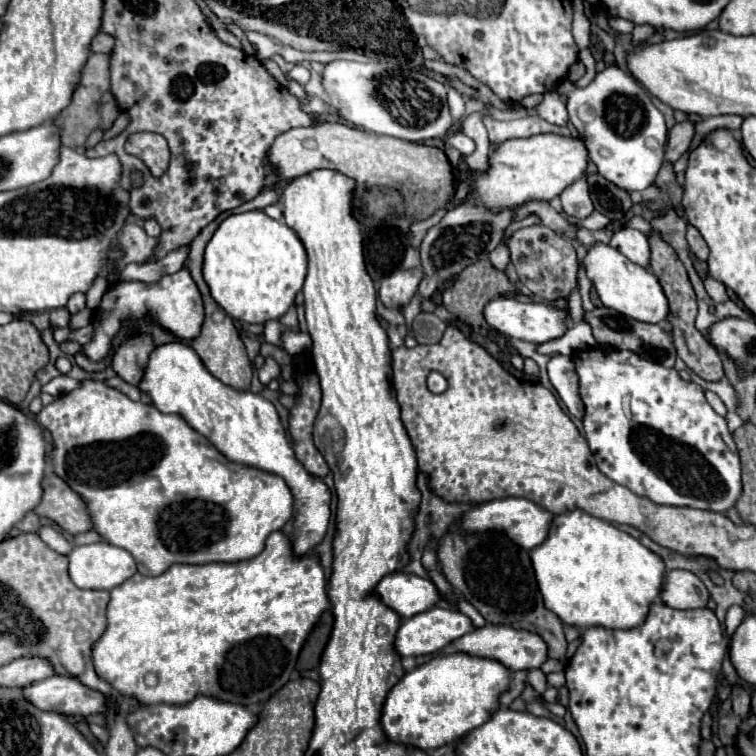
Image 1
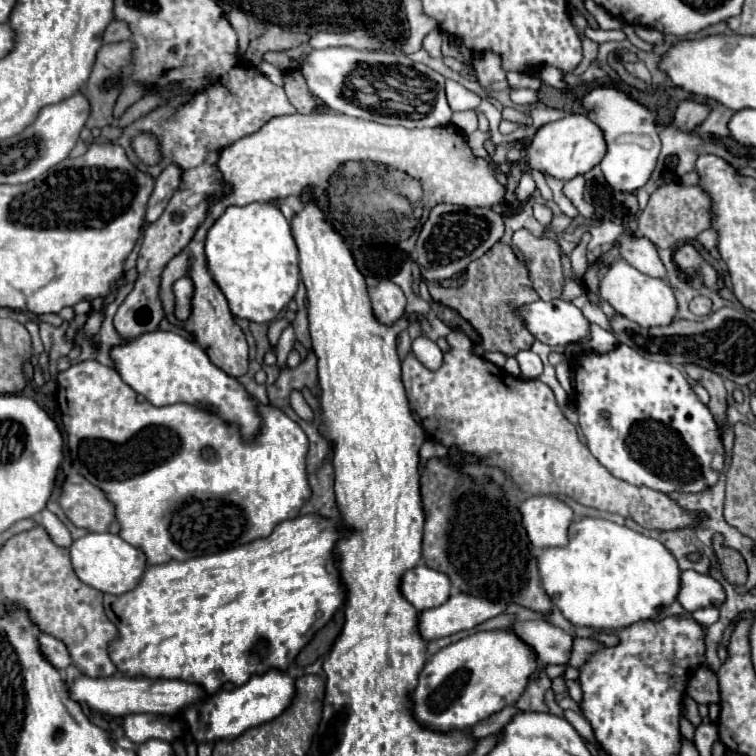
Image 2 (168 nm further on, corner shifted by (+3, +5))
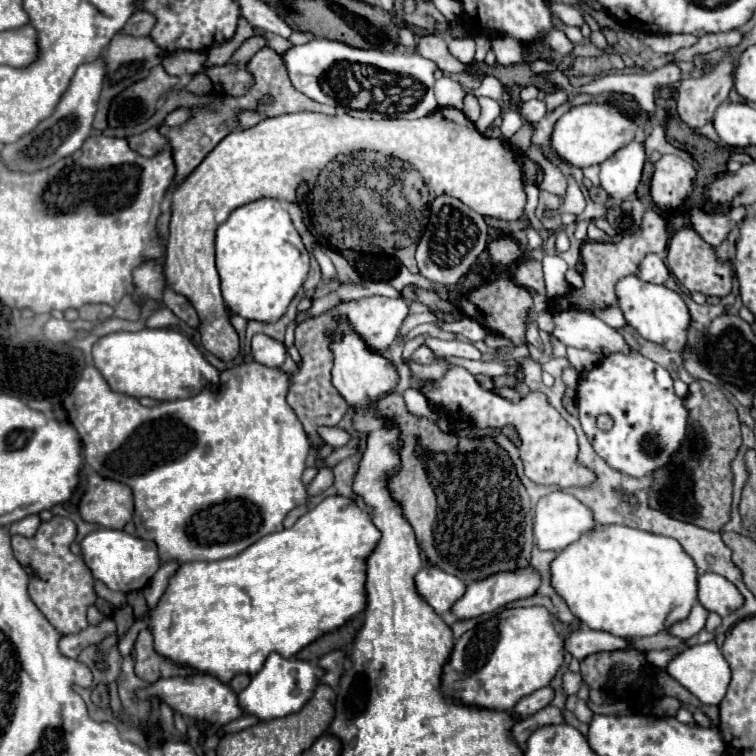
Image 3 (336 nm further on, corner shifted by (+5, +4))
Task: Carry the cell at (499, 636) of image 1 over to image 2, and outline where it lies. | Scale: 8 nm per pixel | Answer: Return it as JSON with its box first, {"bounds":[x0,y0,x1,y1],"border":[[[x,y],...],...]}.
{"bounds":[510,619,574,665],"border":[[[542,619],[516,623],[510,629],[536,651],[540,665],[568,663],[574,637],[564,629]]]}

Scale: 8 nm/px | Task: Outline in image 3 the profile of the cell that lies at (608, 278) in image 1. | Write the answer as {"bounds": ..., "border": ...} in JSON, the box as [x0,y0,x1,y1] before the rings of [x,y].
{"bounds":[614,274,690,352],"border":[[[634,274],[620,278],[616,282],[614,290],[616,290],[618,306],[620,306],[626,322],[630,326],[634,326],[642,338],[646,338],[654,344],[664,344],[664,348],[668,348],[672,352],[680,352],[680,348],[684,348],[686,328],[690,326],[690,314],[688,314],[684,300],[674,290],[666,288],[664,284],[644,282]]]}

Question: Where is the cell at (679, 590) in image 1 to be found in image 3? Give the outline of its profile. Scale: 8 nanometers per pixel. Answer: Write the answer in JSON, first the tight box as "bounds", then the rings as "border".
{"bounds":[698,572,744,616],"border":[[[708,572],[708,574],[698,576],[698,602],[708,612],[726,616],[734,612],[744,602],[744,598],[740,596],[740,592],[736,590],[732,582],[728,582],[726,578],[718,574]]]}

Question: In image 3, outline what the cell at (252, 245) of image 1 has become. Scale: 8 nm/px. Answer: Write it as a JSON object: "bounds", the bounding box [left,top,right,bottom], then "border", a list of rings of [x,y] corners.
{"bounds":[216,198,310,324],"border":[[[262,198],[236,208],[228,216],[228,220],[222,222],[216,230],[216,266],[222,280],[222,296],[230,312],[246,320],[256,320],[264,324],[278,322],[286,312],[288,304],[292,302],[292,298],[302,288],[302,282],[306,280],[310,268],[308,258],[310,254],[304,248],[300,234],[292,226],[288,210],[274,198]]]}

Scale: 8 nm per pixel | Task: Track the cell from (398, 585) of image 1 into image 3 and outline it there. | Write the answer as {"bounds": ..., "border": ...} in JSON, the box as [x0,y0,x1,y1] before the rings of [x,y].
{"bounds":[416,566,464,614],"border":[[[424,566],[416,578],[418,594],[434,608],[436,614],[446,614],[450,606],[464,594],[464,582],[436,566]]]}

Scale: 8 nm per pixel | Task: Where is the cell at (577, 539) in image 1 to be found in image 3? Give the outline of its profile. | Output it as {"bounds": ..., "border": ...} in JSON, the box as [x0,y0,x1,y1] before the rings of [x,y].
{"bounds":[550,524,698,638],"border":[[[620,524],[596,526],[584,532],[580,540],[558,552],[556,558],[550,562],[550,584],[568,604],[570,612],[588,628],[620,638],[652,636],[668,630],[674,622],[686,618],[692,604],[696,602],[696,576],[698,574],[692,558],[680,548],[676,540]]]}

